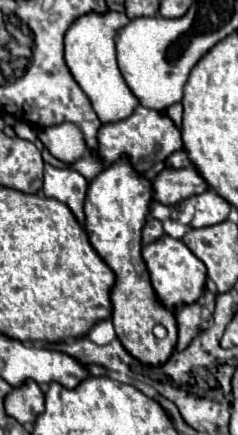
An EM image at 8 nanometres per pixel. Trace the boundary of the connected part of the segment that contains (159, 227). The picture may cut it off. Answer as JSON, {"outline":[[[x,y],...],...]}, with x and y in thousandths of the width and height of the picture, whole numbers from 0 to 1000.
{"outline":[[[626,499],[618,513],[609,513],[609,522],[601,522],[601,563],[634,559],[634,554],[660,554],[676,540],[693,540],[693,531],[685,531],[685,513],[676,513],[668,503]]]}

